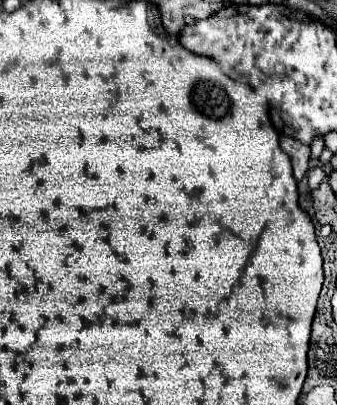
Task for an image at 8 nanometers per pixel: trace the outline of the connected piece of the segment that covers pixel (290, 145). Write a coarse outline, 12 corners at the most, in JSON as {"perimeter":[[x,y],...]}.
{"perimeter":[[291,137],[281,147],[291,157],[293,177],[309,169],[311,147]]}

